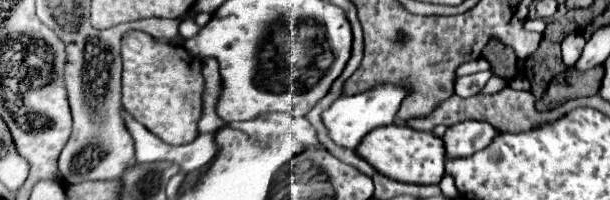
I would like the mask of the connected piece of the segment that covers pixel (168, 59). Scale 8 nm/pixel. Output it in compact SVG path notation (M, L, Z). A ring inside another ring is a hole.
M139 30L125 32L121 40L121 56L123 56L123 108L149 132L155 132L155 136L161 138L165 144L179 146L193 142L197 138L197 122L203 112L205 78L201 74L201 60L189 54L183 46L157 42L155 38Z

